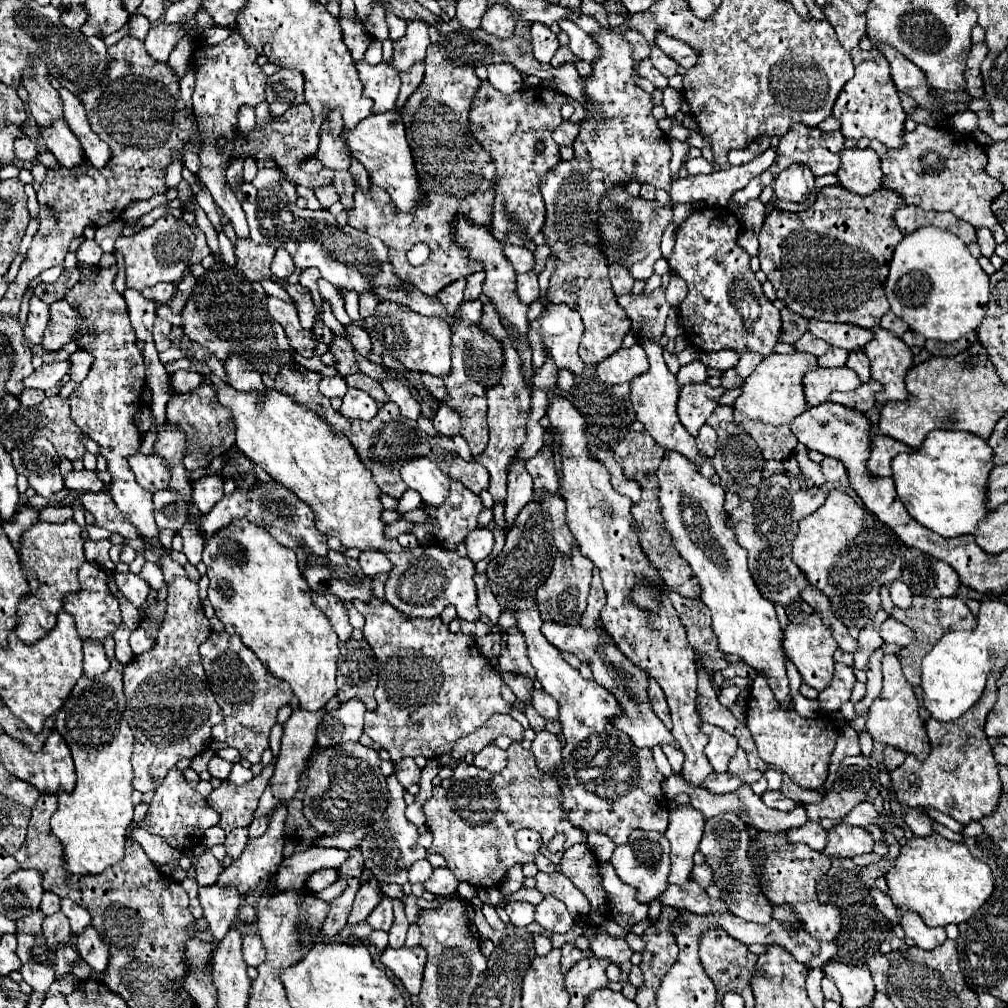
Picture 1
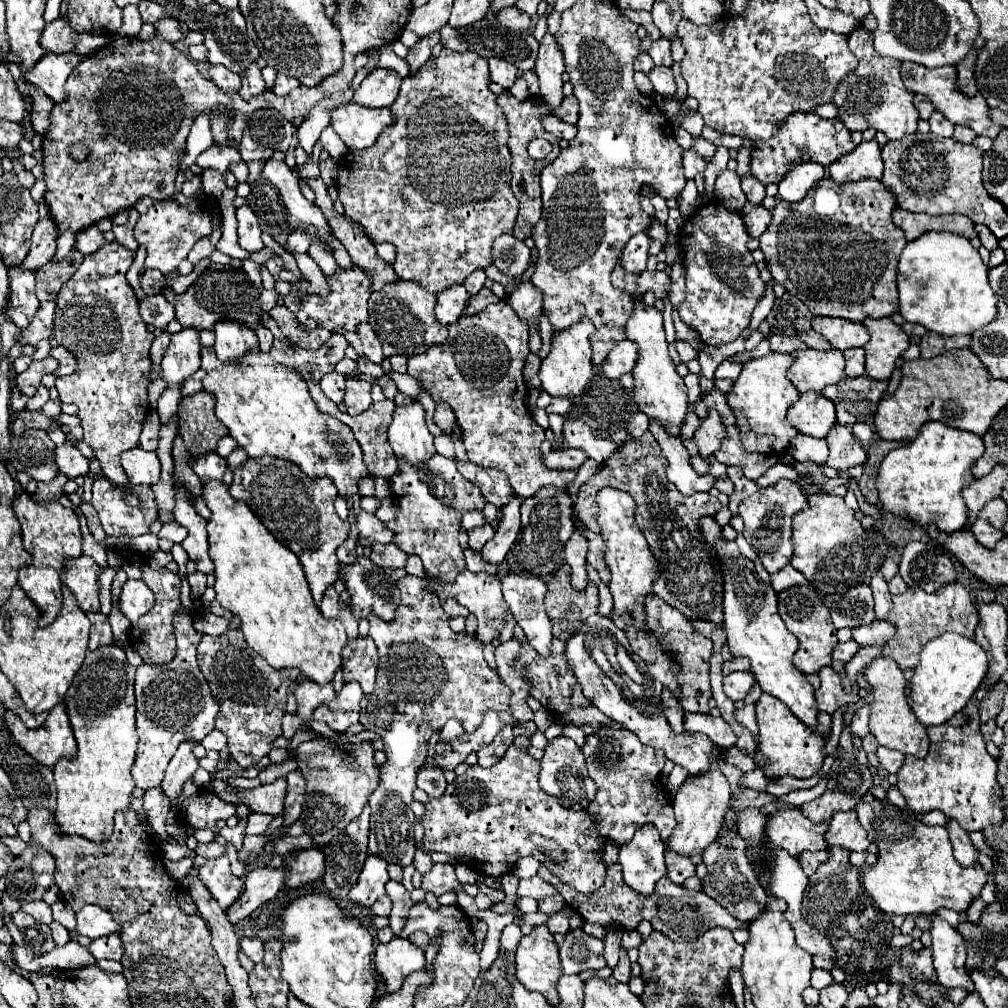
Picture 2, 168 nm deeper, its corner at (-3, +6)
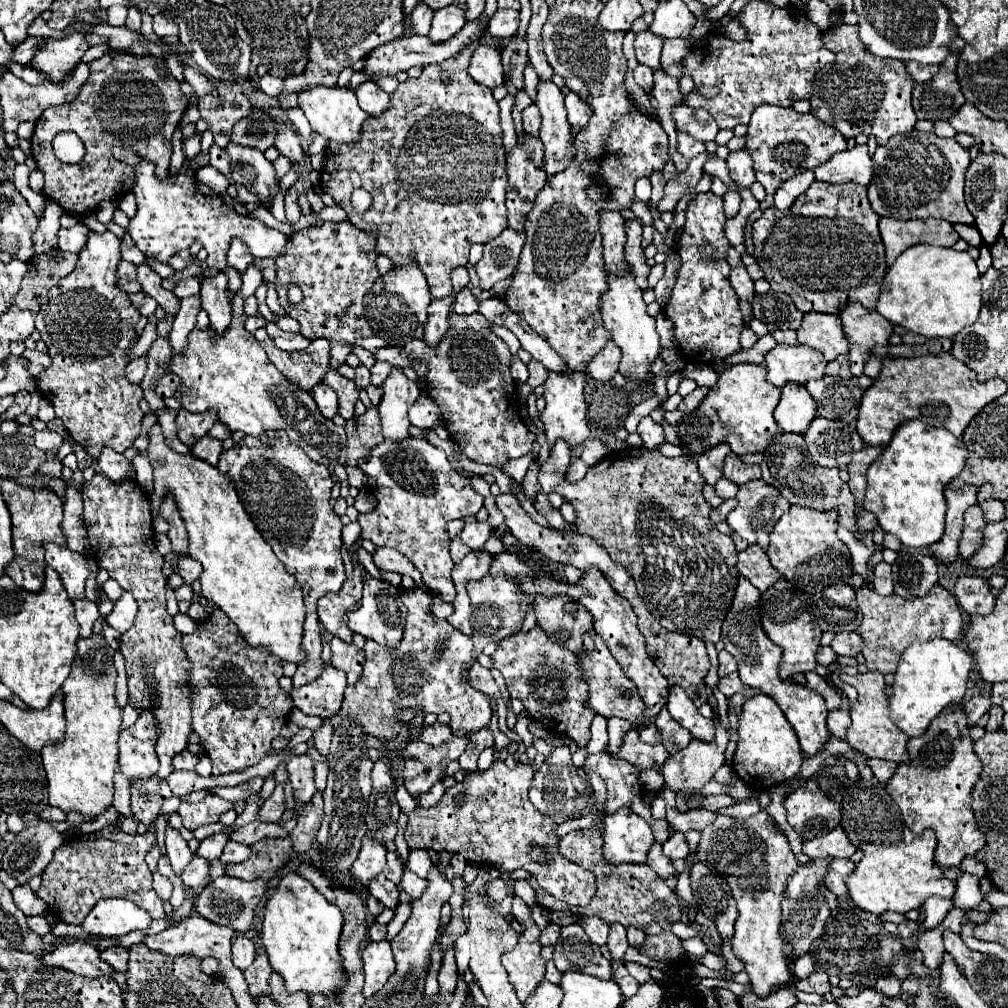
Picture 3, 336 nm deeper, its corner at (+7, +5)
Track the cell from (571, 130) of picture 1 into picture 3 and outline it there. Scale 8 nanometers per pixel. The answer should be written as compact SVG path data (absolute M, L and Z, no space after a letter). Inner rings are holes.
M529 105L525 111L523 111L523 129L525 133L533 135L533 137L539 137L539 127L541 127L541 115L539 115L539 109L535 105Z

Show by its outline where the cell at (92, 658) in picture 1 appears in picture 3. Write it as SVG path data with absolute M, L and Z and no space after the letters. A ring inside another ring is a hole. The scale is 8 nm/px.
M75 601L75 615L81 625L81 637L91 637L93 635L93 623L99 619L97 605L91 601Z

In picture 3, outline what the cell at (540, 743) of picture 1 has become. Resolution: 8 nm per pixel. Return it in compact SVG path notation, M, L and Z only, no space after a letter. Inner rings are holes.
M559 745L551 751L545 763L535 771L531 789L529 789L531 803L545 815L549 815L555 823L565 823L569 819L583 817L593 807L593 787L587 781L587 775L581 767L575 767L571 761L571 751L565 745Z

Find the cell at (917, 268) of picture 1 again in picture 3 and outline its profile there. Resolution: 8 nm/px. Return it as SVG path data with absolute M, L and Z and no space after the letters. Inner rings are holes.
M921 243L903 251L895 263L889 267L883 283L881 295L877 301L877 311L891 321L893 325L901 325L907 331L925 335L925 337L955 337L963 327L973 325L977 321L981 309L981 281L975 261L967 251L955 251L953 247L935 247L929 243Z

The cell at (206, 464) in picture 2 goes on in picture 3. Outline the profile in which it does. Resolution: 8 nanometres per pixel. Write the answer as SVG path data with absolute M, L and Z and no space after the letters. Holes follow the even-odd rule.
M203 437L203 439L199 439L199 441L191 447L191 455L199 457L199 459L211 463L211 465L217 465L217 461L219 461L217 457L221 455L221 443L215 441L215 439ZM211 457L215 457L215 459L211 461Z

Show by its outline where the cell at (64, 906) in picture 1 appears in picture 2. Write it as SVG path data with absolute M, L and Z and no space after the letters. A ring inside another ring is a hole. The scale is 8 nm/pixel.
M91 904L77 914L77 934L81 936L89 936L91 940L95 940L117 932L121 932L121 924L115 922L113 914L101 906Z

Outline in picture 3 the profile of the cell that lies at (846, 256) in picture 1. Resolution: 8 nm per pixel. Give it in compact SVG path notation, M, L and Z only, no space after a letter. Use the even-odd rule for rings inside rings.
M813 181L811 187L803 195L799 195L799 199L795 199L795 203L787 211L769 207L753 223L753 255L763 269L771 289L787 293L801 313L817 311L837 315L843 307L847 307L847 303L861 303L867 309L875 309L881 281L887 273L885 249L881 243L877 221L879 217L875 215L867 199L867 187L859 187L857 183L833 185Z

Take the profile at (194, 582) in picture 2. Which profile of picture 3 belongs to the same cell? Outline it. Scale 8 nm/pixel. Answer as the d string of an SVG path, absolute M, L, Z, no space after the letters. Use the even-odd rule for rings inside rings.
M181 585L177 591L175 591L175 595L177 595L177 601L179 601L179 611L181 613L187 613L187 609L189 609L189 605L191 605L191 601L193 601L193 589L191 589L191 585Z

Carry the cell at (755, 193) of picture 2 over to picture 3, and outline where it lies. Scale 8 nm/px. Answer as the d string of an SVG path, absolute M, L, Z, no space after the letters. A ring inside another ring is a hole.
M745 149L737 153L729 153L727 157L727 167L731 171L731 179L739 187L751 187L755 183L755 173L751 167L751 157L747 155Z

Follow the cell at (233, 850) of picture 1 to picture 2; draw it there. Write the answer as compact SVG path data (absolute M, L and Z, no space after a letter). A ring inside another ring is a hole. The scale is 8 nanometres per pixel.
M251 812L245 834L263 834L267 830L267 826L271 824L273 816L269 814L261 814L261 812Z

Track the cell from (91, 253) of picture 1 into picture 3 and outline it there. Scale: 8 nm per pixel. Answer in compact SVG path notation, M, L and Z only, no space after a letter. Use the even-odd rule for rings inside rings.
M77 223L75 227L61 229L59 231L59 245L57 247L61 251L79 253L87 245L87 235L89 235L89 227L85 223Z

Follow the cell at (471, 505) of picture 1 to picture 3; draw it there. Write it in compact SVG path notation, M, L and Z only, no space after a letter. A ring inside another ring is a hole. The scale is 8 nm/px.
M409 437L399 443L393 441L383 441L377 447L373 447L371 455L359 463L363 473L367 475L367 487L377 499L377 507L371 513L359 515L359 525L361 525L361 537L373 541L375 545L381 547L393 547L399 553L407 555L411 563L421 571L423 583L429 589L435 589L441 593L443 601L453 603L457 591L455 585L451 583L451 571L453 571L453 561L449 557L449 537L447 537L447 521L461 519L465 515L475 515L483 507L483 495L475 493L467 479L461 477L451 463L447 461L445 453L431 443L427 443L421 437Z

